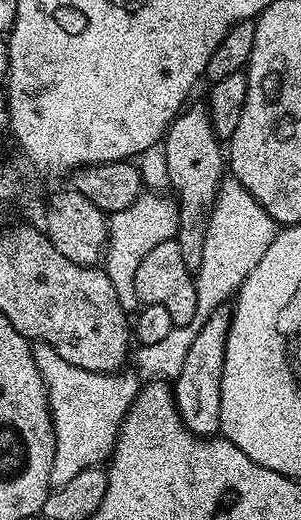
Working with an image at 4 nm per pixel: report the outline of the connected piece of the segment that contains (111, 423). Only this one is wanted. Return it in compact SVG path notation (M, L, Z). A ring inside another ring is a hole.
M33 342L32 356L48 390L48 408L52 414L56 442L54 463L50 465L50 484L61 487L66 485L66 481L78 477L78 473L103 464L111 456L116 434L140 392L142 380L132 369L123 373L78 369L78 365L62 361L49 343Z

